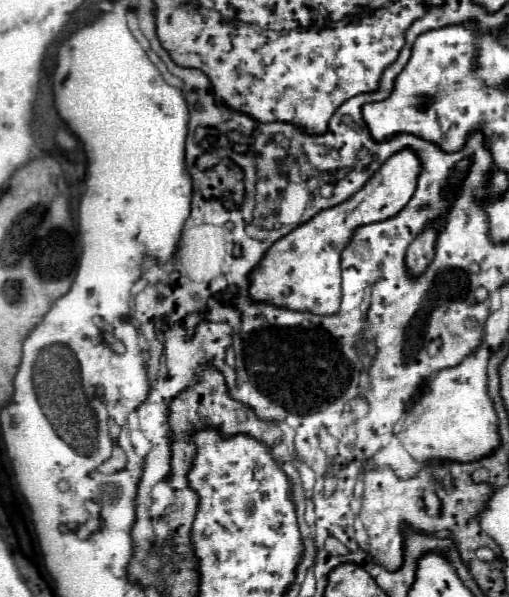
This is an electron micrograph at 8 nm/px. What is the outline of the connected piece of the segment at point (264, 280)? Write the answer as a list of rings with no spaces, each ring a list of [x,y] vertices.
[[[402,150],[398,154],[394,154],[392,158],[388,158],[382,168],[374,174],[374,178],[370,178],[370,182],[366,182],[366,186],[362,190],[358,190],[352,198],[348,198],[346,202],[322,210],[320,214],[316,214],[314,218],[310,218],[308,222],[300,224],[296,230],[292,230],[290,234],[282,236],[280,240],[274,242],[274,246],[270,246],[270,250],[262,256],[262,262],[250,272],[250,288],[248,288],[248,296],[254,302],[264,302],[264,304],[272,304],[272,306],[280,306],[280,308],[288,308],[288,310],[296,310],[296,312],[312,312],[312,314],[336,314],[340,308],[340,252],[346,248],[346,244],[352,238],[352,232],[358,226],[364,224],[372,224],[372,222],[380,222],[386,220],[394,214],[398,214],[406,202],[412,198],[414,190],[416,190],[416,180],[420,174],[420,160],[412,150]]]

